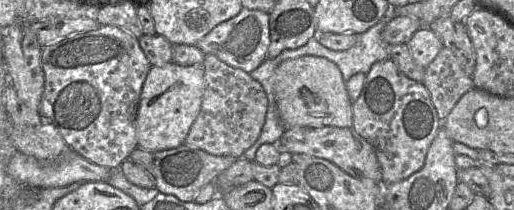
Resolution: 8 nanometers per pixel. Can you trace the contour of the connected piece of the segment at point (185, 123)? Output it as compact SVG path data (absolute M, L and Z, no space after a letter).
M173 62L151 66L143 83L136 118L139 148L162 151L185 143L188 132L201 111L204 91L204 66L180 66Z

